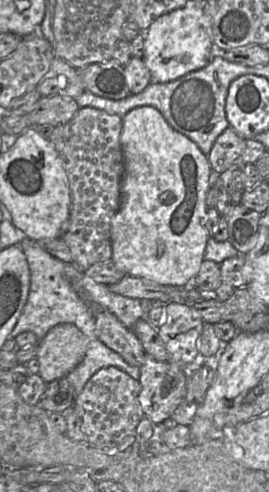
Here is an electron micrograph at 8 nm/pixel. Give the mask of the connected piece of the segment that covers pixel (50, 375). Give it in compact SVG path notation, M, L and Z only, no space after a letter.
M59 324L40 340L39 374L46 383L66 377L83 360L90 339L74 324Z

